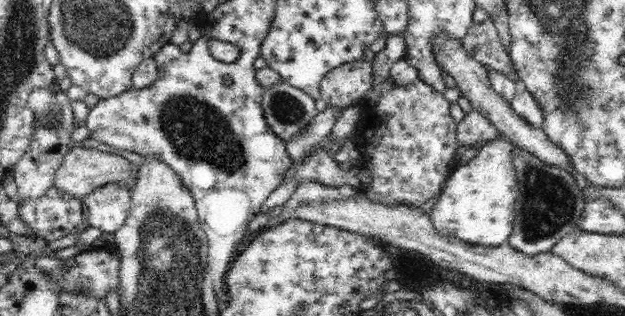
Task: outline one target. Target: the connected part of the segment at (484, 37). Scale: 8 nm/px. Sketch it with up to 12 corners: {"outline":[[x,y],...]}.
{"outline":[[492,22],[473,24],[462,40],[469,56],[523,84]]}

